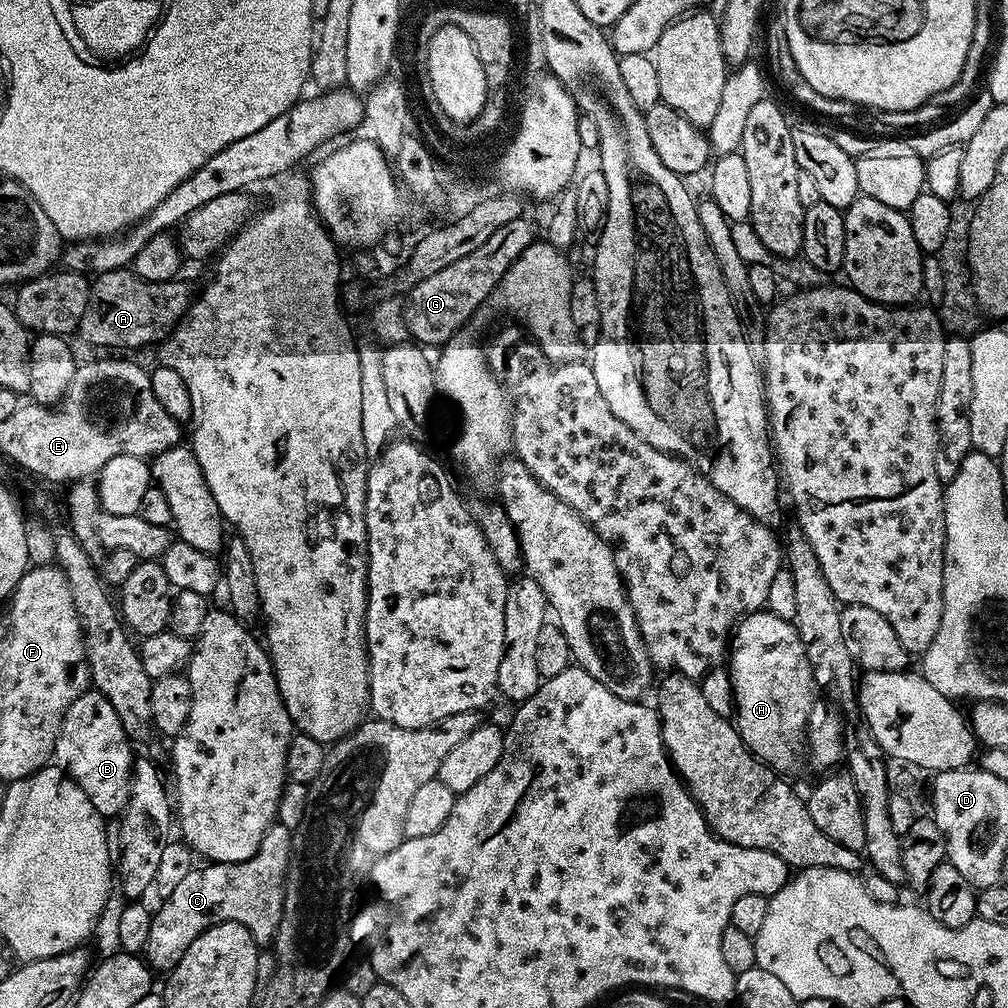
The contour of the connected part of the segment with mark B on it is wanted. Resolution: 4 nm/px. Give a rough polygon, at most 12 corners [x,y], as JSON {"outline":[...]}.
{"outline":[[84,692],[64,712],[55,767],[119,817],[133,745],[114,706]]}

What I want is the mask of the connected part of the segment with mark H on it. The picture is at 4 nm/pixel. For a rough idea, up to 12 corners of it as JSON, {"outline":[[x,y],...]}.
{"outline":[[752,612],[730,637],[734,727],[788,774],[818,689],[795,623]]}

